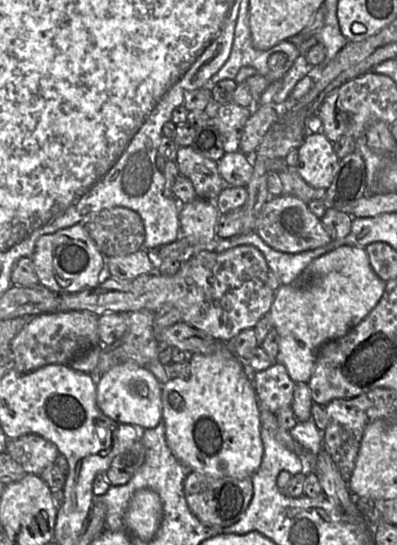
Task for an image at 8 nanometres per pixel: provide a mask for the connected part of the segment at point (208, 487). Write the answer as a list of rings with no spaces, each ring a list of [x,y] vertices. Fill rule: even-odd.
[[[191,471],[184,480],[184,495],[192,514],[206,526],[227,527],[239,521],[253,496],[251,478],[215,478]]]

